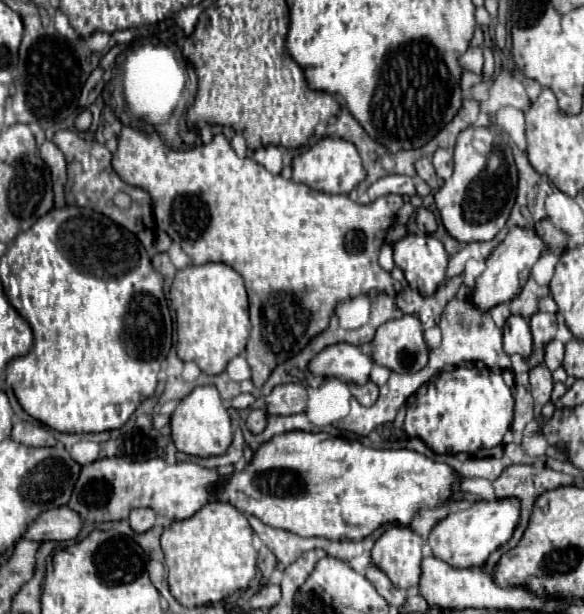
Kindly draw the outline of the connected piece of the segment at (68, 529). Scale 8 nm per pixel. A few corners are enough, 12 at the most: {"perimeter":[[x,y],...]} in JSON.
{"perimeter":[[67,506],[45,510],[27,540],[71,540],[81,516]]}

